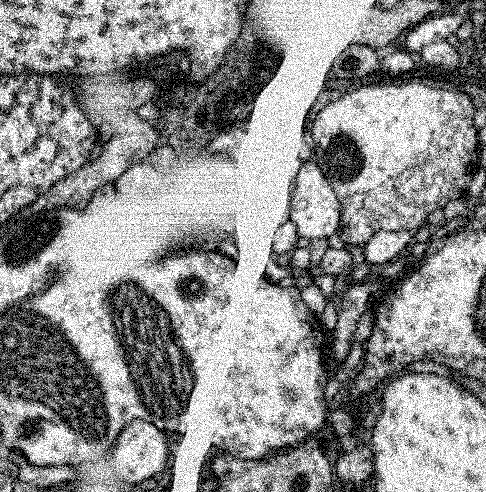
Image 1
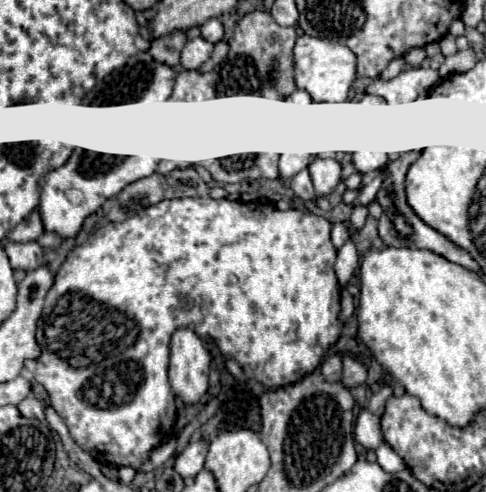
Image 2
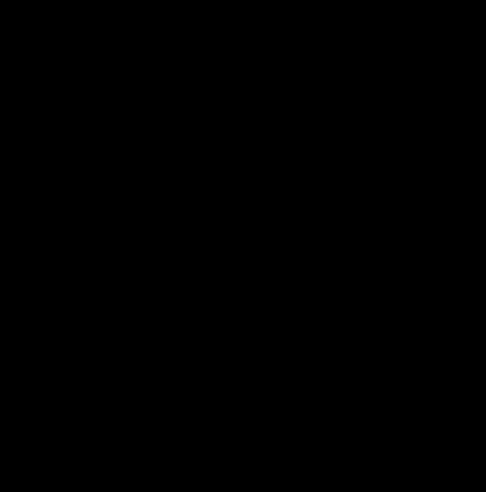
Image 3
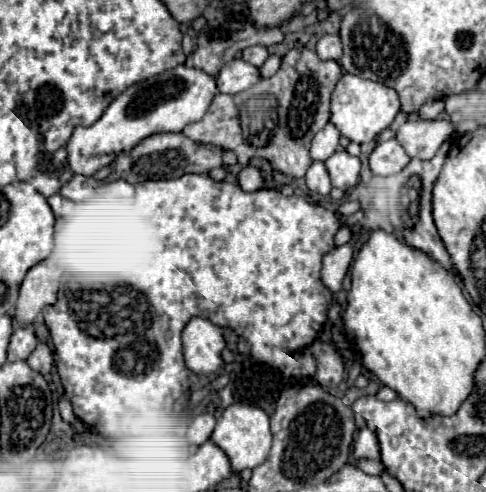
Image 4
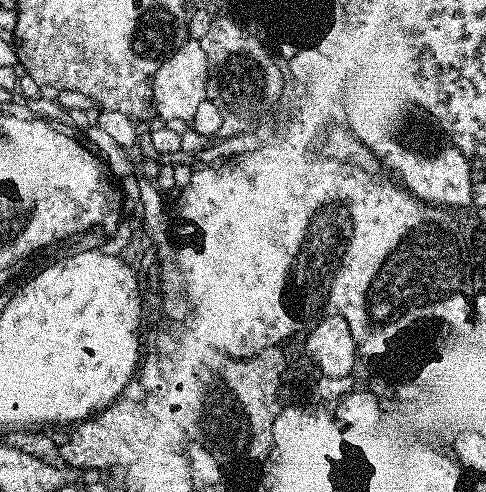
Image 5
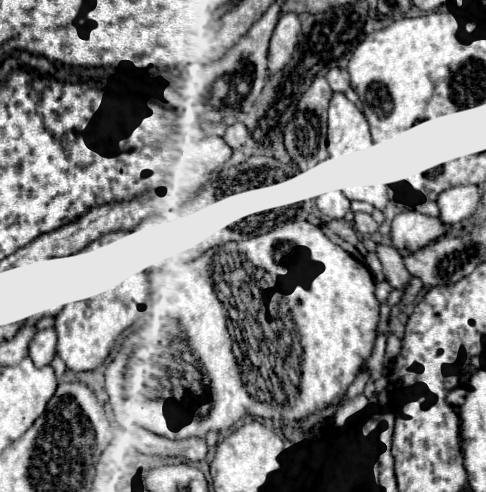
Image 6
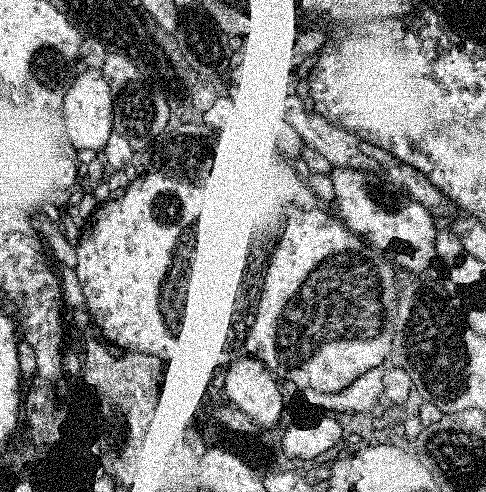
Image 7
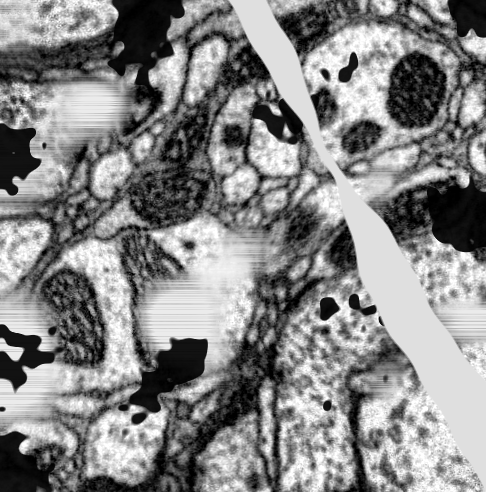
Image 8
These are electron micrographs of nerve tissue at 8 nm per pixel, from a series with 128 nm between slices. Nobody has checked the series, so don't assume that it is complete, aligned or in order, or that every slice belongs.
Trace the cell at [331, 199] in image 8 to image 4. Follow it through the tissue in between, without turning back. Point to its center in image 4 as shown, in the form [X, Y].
[343, 169]

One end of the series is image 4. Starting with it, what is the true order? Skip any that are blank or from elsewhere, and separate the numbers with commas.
4, 2, 5, 1, 7, 6, 8

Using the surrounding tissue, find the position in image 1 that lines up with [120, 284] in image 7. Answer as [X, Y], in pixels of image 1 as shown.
[263, 376]

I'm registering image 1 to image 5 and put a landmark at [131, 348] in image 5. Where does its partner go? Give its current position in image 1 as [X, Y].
[379, 465]

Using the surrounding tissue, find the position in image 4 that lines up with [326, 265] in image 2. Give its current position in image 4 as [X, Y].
[330, 256]

